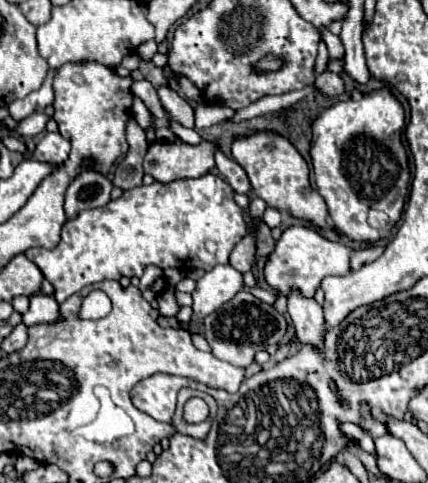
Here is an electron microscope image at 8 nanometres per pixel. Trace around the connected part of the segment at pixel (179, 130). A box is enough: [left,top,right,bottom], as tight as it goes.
[169,122,203,146]

